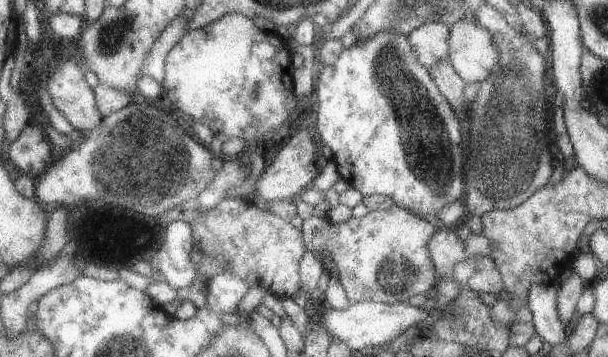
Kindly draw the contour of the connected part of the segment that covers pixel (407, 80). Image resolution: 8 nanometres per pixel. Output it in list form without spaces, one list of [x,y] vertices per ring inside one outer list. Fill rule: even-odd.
[[[381,30],[373,38],[353,44],[353,46],[341,52],[334,64],[320,67],[319,78],[317,78],[315,86],[317,86],[315,90],[318,98],[318,111],[314,116],[316,128],[325,146],[331,150],[331,160],[337,165],[339,175],[345,181],[346,186],[352,186],[355,190],[361,192],[363,196],[388,196],[393,200],[394,205],[407,211],[411,210],[411,212],[416,213],[418,216],[437,215],[444,206],[462,197],[465,191],[465,182],[463,180],[463,152],[461,152],[463,136],[461,136],[459,118],[454,109],[449,105],[449,102],[439,92],[439,88],[433,82],[430,70],[423,66],[423,64],[419,64],[417,54],[413,52],[413,46],[411,46],[408,36],[397,34],[393,30]]]

